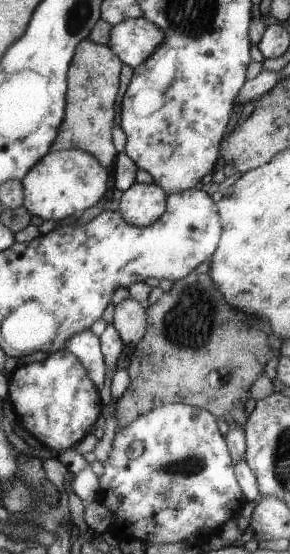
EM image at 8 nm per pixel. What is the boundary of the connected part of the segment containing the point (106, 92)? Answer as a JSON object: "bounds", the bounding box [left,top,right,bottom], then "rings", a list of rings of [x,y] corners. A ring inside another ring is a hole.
{"bounds":[52,37,121,166],"rings":[[[87,37],[81,40],[73,62],[69,68],[69,98],[66,116],[58,131],[52,150],[80,149],[93,153],[104,166],[110,166],[116,148],[112,144],[112,128],[114,128],[114,102],[120,86],[121,57],[108,46],[100,46]]]}

